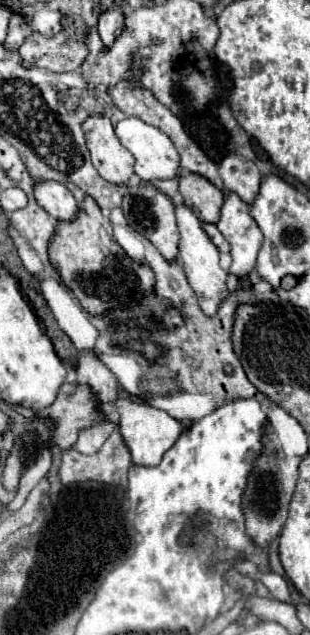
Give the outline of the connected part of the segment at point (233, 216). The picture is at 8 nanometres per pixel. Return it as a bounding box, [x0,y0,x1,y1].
[217,193,263,277]

